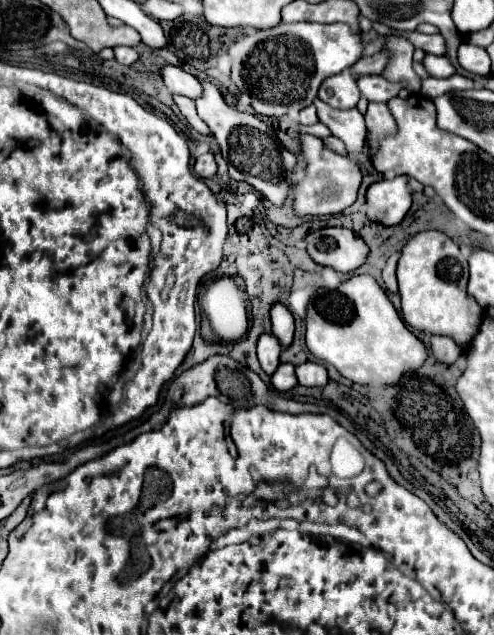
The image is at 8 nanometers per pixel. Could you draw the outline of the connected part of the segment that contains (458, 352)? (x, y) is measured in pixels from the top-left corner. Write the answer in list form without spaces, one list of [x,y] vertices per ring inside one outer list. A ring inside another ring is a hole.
[[[432,336],[430,346],[436,360],[444,364],[454,364],[462,356],[462,346],[454,342],[450,336]]]

